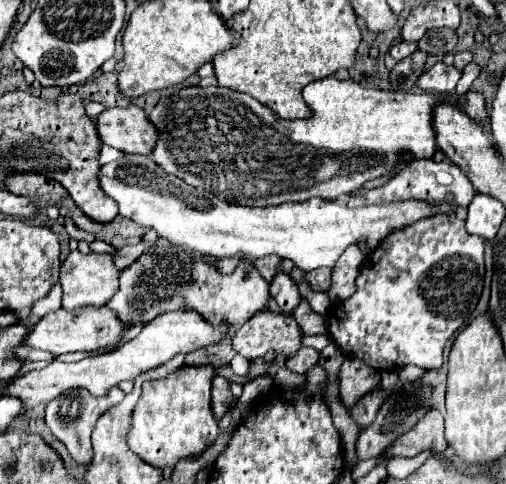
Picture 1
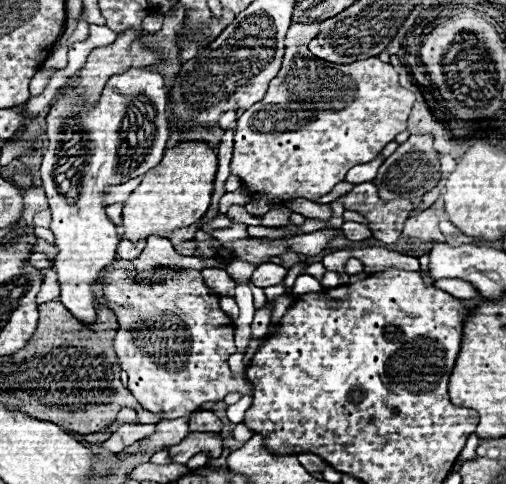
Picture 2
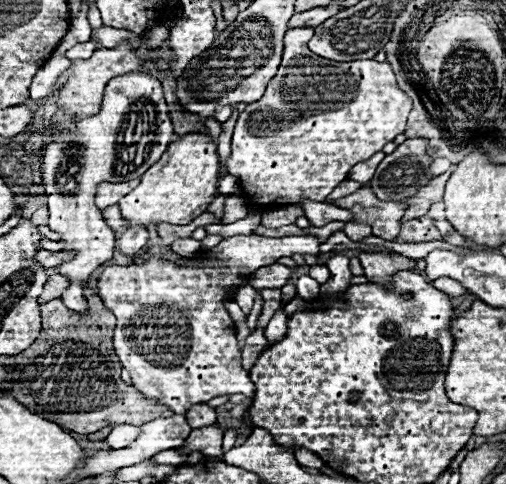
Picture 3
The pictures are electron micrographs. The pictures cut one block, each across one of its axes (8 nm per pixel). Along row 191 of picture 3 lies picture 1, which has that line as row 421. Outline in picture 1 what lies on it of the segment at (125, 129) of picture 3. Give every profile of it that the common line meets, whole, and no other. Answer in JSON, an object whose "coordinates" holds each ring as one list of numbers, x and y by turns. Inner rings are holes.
{"coordinates":[[76,390,76,392,72,392,72,394,68,396,68,400,70,400,68,410,60,410,62,404,60,404,58,400,50,402,48,408,46,408,46,422,48,422,50,432,68,448,70,456,72,456,78,464,88,466,88,464,92,462,92,456,94,456,92,444,90,444,92,428,94,428,96,420,112,406,112,402,110,402,106,396,100,396,100,398,98,398,98,396,92,396,92,394,86,392,86,390]]}

